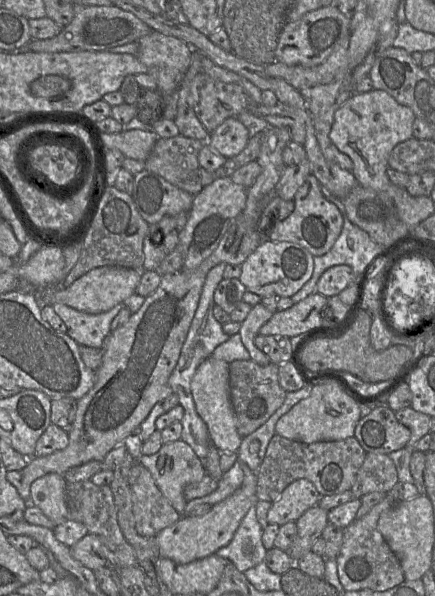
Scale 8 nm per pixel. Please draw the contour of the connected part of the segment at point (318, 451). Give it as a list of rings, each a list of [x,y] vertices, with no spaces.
[[[275,434],[270,440],[257,472],[256,498],[273,503],[292,482],[309,480],[321,496],[350,491],[356,482],[367,452],[355,437],[338,441],[302,443]]]

